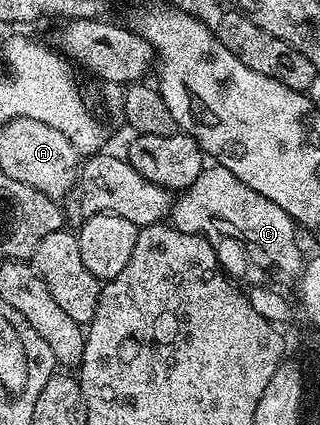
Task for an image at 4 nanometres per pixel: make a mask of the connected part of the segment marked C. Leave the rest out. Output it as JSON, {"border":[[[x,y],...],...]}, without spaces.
{"border":[[[209,164],[198,179],[173,200],[170,224],[183,233],[205,237],[229,278],[245,277],[252,281],[263,269],[299,276],[303,270],[304,258],[296,243],[298,229],[292,217],[278,207],[278,203],[270,203],[266,195],[246,187],[238,175],[221,165]]]}

